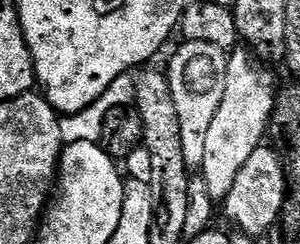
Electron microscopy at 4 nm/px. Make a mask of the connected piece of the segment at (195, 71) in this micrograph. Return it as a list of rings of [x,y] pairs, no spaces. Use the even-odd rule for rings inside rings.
[[[184,41],[180,45],[172,56],[169,70],[166,69],[165,75],[169,79],[172,100],[175,101],[176,106],[176,116],[179,118],[184,163],[191,172],[195,172],[200,169],[203,162],[208,129],[211,128],[219,105],[222,104],[229,61],[226,51],[210,42]]]

